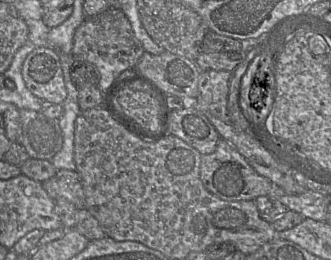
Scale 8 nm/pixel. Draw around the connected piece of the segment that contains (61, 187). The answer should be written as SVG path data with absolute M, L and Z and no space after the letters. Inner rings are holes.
M58 170L53 177L41 182L41 184L54 201L63 198L71 202L78 210L86 208L85 195L77 171Z

